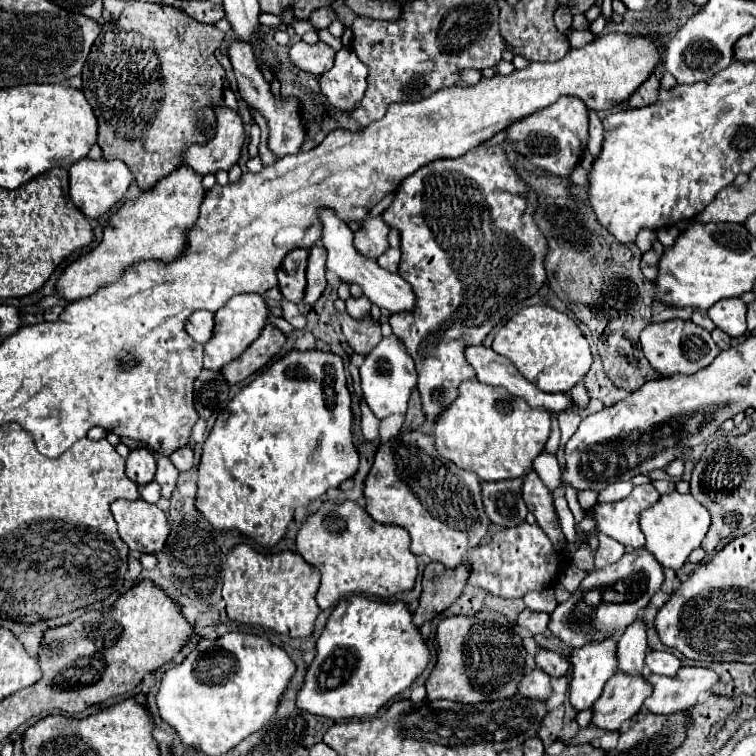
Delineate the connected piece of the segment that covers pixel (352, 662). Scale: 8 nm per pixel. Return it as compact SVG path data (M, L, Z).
M344 597L316 643L316 657L308 667L296 705L332 719L374 717L380 707L408 689L430 663L430 649L412 617L404 601Z

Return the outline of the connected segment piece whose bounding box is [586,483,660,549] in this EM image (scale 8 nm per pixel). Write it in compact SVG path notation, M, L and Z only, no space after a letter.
M652 483L638 485L632 493L616 503L600 503L590 509L590 515L596 521L598 533L604 533L626 547L644 547L644 533L640 531L638 517L644 509L652 507L660 499L660 493Z

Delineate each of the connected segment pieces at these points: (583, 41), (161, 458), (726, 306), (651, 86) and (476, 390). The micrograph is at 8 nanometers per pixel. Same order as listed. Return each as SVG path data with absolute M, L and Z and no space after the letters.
M572 29L570 35L568 35L568 39L570 39L570 47L584 47L590 41L594 41L596 35L592 31L574 31Z
M156 455L156 463L158 463L156 481L162 487L162 497L168 499L170 493L172 493L172 489L174 489L174 485L176 485L176 479L178 479L180 471L172 465L172 461L166 455Z
M722 299L708 309L708 317L730 337L746 333L746 303L740 299Z
M656 69L628 99L628 105L630 107L644 107L644 105L650 105L656 101L658 97L658 85L660 85L660 71Z
M464 381L458 397L448 405L432 425L432 437L438 453L454 465L476 473L482 481L502 481L522 477L532 461L542 453L550 435L550 413L532 409L520 397L512 397L502 387Z

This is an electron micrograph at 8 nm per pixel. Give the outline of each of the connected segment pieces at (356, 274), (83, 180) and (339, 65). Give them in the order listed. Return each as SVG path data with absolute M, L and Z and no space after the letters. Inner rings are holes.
M322 207L322 209L318 209L318 217L320 217L320 223L322 223L322 239L320 241L322 241L322 245L328 251L326 267L330 271L334 271L344 283L356 283L356 285L360 285L362 291L364 291L364 295L372 303L376 303L378 307L384 307L390 313L410 311L412 305L414 305L412 287L400 275L390 273L388 269L382 269L376 259L360 255L358 249L354 247L354 232L342 219L338 219L338 215L334 213L334 209Z
M84 157L82 161L78 161L78 165L70 165L68 169L70 173L70 199L72 203L86 215L86 217L100 217L104 213L108 213L110 209L114 209L118 205L118 201L124 197L124 193L128 191L128 185L132 183L132 173L128 169L128 165L124 161L112 159L88 159Z
M342 47L336 53L336 63L320 79L320 89L336 109L352 113L354 105L366 91L366 65L356 57L352 47Z

